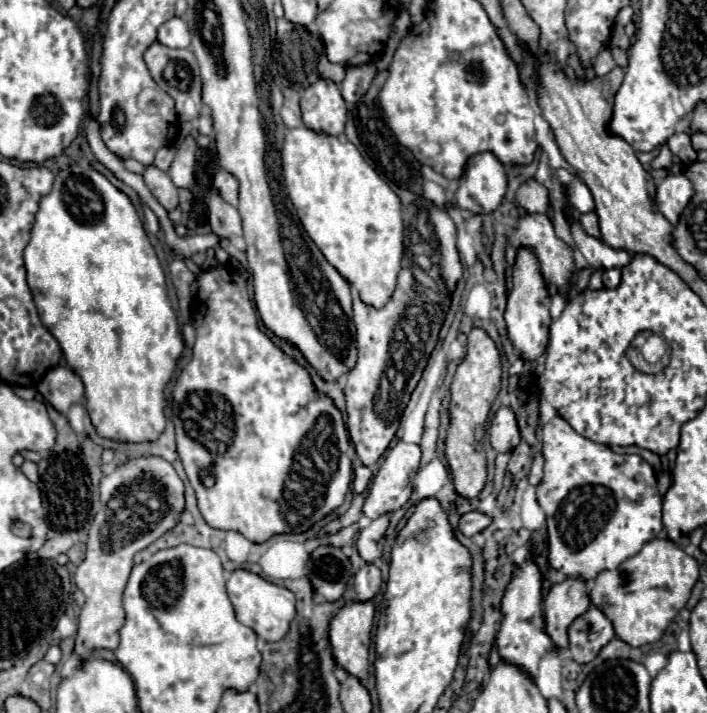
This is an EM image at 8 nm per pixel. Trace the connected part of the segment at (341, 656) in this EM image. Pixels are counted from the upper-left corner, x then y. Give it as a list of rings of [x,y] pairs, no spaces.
[[[352,601],[338,609],[330,621],[330,643],[334,639],[336,663],[358,677],[362,683],[368,677],[368,645],[374,621],[372,601]]]

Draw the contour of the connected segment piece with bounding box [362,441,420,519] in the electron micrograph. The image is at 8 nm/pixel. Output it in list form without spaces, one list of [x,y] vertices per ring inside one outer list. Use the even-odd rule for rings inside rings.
[[[404,441],[396,443],[396,447],[390,449],[390,453],[386,455],[380,471],[372,479],[372,485],[370,485],[368,497],[364,501],[362,513],[370,519],[376,519],[376,517],[380,517],[388,511],[400,509],[410,499],[410,493],[412,493],[412,483],[410,481],[416,475],[418,465],[420,465],[420,447],[412,445],[412,443],[404,443]]]

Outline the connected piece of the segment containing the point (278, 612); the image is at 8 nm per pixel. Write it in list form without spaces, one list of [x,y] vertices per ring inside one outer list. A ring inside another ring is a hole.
[[[234,569],[228,575],[228,597],[236,609],[238,619],[256,631],[256,635],[264,641],[280,641],[288,633],[288,625],[294,617],[294,593],[286,587],[278,587],[260,575],[246,571],[246,569]]]

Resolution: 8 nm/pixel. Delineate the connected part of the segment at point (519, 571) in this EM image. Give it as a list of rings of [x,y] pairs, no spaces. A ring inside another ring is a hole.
[[[534,559],[524,561],[518,565],[512,573],[512,581],[508,583],[508,589],[504,593],[502,601],[502,627],[496,637],[496,645],[500,651],[500,657],[504,661],[510,661],[518,665],[528,675],[536,677],[538,661],[546,655],[546,651],[552,647],[552,639],[546,633],[544,625],[544,607],[542,607],[542,573]]]

